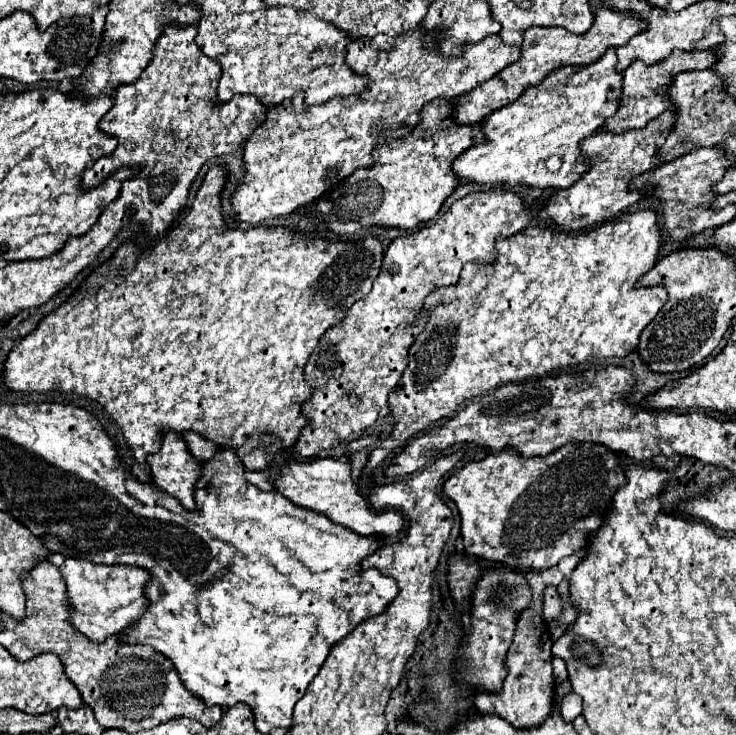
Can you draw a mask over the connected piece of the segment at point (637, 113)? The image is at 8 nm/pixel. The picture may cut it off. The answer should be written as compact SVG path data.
M676 49L670 53L668 59L658 61L654 65L644 65L642 61L634 61L626 71L624 71L624 93L622 93L622 101L620 107L616 111L614 117L610 117L604 125L604 131L630 131L630 129L642 129L650 119L656 119L658 115L662 115L670 105L670 97L668 97L668 89L676 75L682 71L696 71L696 69L710 69L714 63L718 61L718 51L716 49L704 49L704 51L682 51Z

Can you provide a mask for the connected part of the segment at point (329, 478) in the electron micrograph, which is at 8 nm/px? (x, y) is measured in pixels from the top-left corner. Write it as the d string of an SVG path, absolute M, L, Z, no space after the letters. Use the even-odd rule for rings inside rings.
M318 457L312 461L288 461L274 479L274 487L292 503L324 513L334 523L342 523L360 535L396 535L404 527L404 517L398 511L374 511L368 499L360 493L358 485L352 481L348 459Z

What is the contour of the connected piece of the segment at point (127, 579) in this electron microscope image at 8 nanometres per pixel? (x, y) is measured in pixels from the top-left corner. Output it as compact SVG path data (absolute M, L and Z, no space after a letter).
M66 559L60 567L60 573L66 581L68 601L72 607L70 625L94 643L102 643L102 639L122 633L148 607L148 601L144 599L144 587L150 575L140 567L94 565L84 559Z

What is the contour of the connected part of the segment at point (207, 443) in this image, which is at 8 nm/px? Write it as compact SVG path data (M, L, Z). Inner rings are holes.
M186 431L182 433L182 439L186 441L190 453L198 459L198 461L204 461L204 459L212 459L212 455L218 451L218 445L194 431Z

